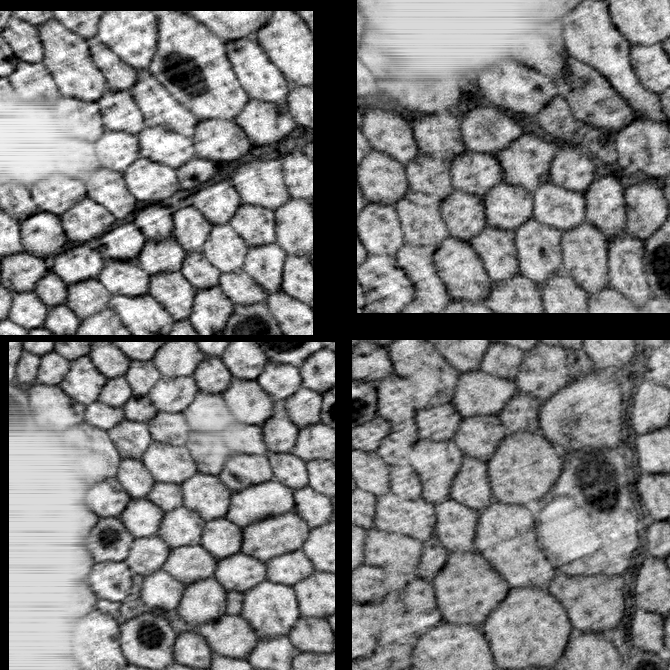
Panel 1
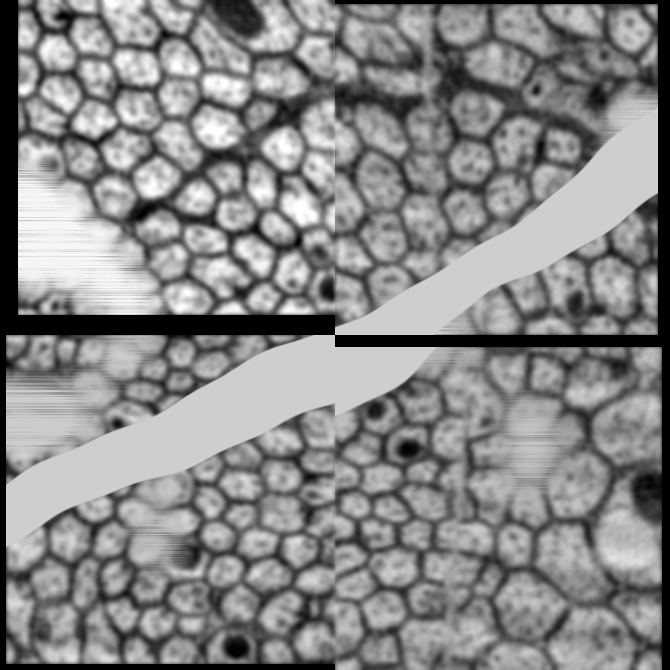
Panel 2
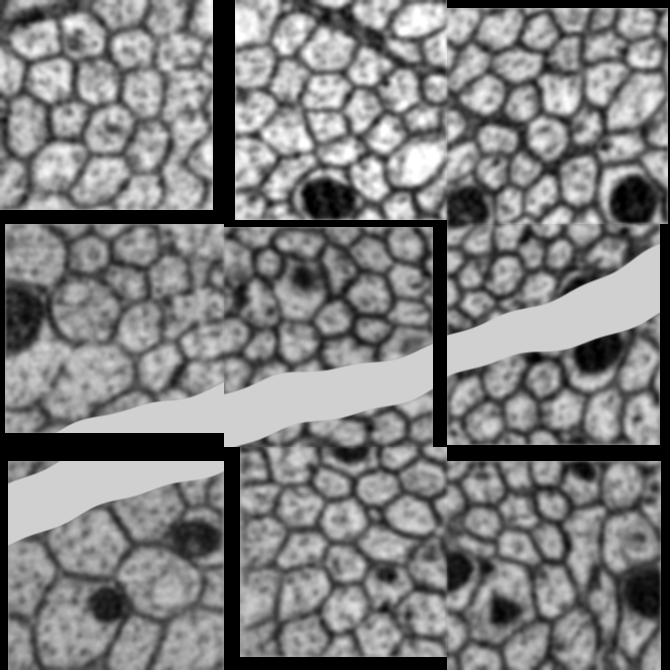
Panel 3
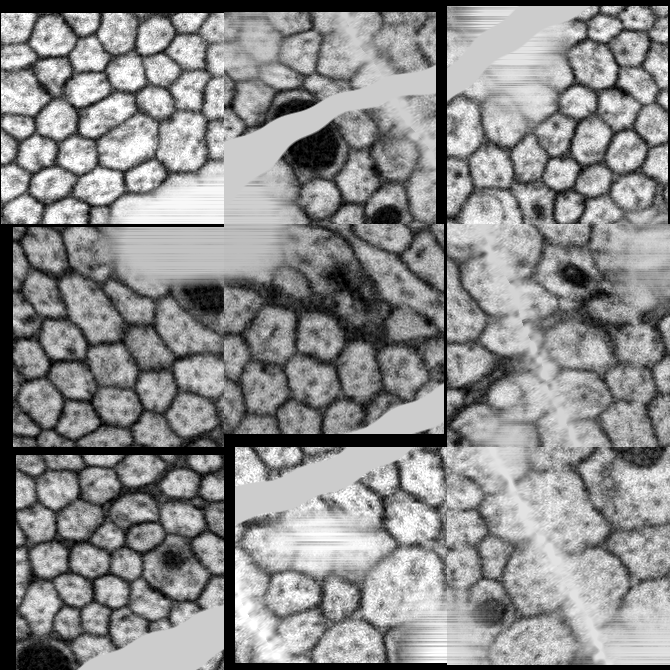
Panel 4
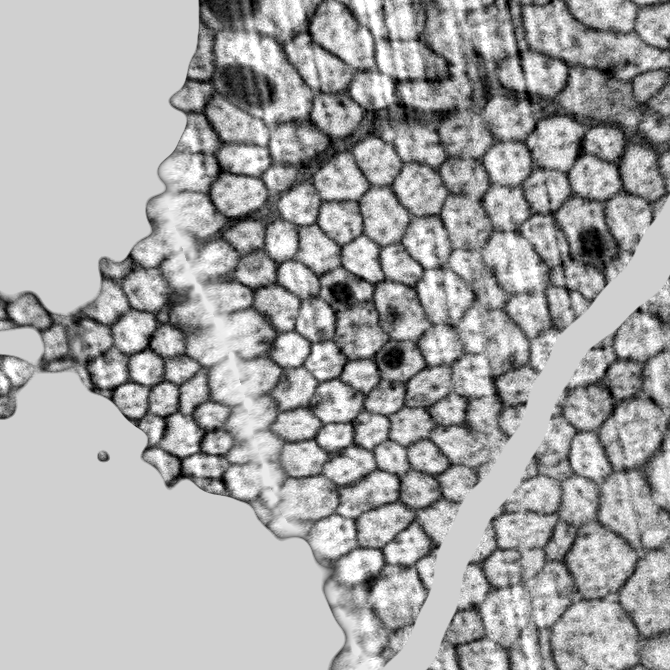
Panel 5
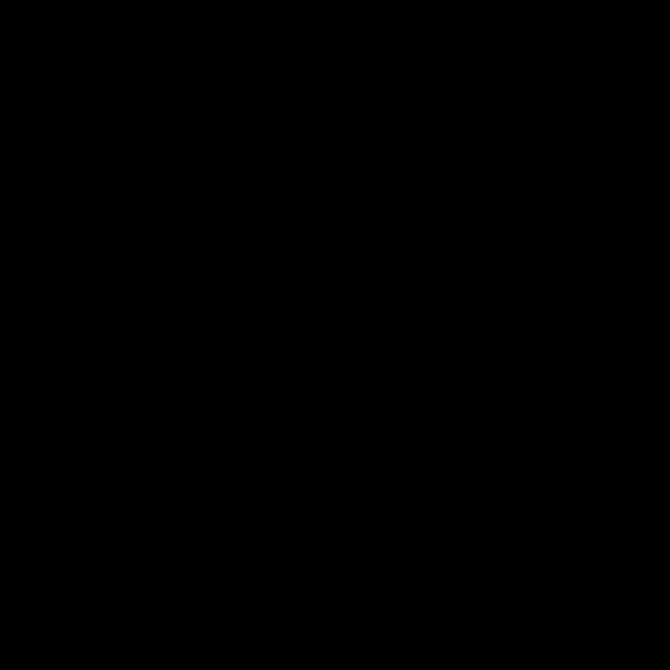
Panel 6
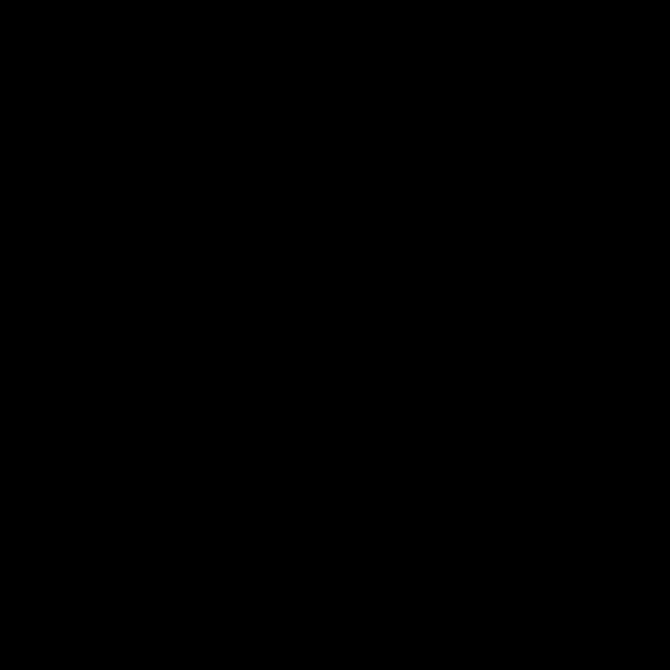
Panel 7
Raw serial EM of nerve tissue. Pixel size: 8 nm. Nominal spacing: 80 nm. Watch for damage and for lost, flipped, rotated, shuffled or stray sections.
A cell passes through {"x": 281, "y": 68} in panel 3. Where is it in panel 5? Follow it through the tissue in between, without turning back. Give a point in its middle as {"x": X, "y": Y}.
{"x": 382, "y": 219}

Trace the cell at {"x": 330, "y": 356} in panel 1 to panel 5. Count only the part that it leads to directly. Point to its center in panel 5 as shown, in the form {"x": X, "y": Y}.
{"x": 397, "y": 361}

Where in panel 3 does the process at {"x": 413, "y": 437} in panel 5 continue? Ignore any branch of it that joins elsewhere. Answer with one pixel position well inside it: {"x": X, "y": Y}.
{"x": 257, "y": 305}

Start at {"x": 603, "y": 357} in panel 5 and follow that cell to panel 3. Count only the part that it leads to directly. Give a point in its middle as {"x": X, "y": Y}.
{"x": 137, "y": 246}

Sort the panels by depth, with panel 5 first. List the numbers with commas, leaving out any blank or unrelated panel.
5, 2, 1, 4, 3

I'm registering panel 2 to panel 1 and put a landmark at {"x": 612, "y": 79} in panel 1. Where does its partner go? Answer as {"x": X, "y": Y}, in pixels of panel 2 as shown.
{"x": 592, "y": 41}

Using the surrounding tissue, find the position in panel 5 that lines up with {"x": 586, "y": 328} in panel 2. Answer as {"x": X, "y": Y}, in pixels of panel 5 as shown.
{"x": 606, "y": 264}

